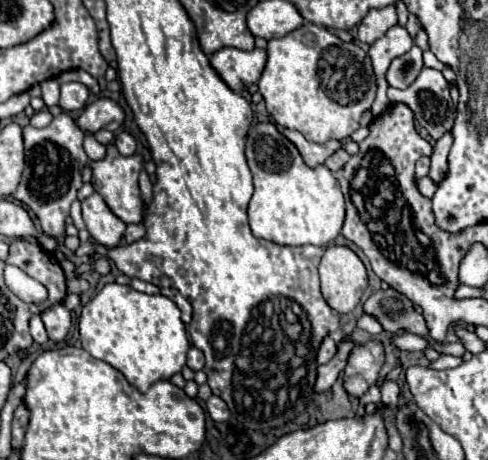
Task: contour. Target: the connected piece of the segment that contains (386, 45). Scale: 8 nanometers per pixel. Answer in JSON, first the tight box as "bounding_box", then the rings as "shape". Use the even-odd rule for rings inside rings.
{"bounding_box":[368,25,412,117],"shape":[[[400,25],[390,27],[386,31],[386,35],[382,35],[380,39],[376,39],[370,45],[368,55],[370,55],[372,67],[374,67],[376,85],[378,85],[378,93],[376,93],[376,99],[374,99],[374,105],[372,105],[372,115],[374,117],[378,117],[390,105],[390,101],[386,97],[386,89],[388,89],[386,67],[390,67],[392,59],[396,59],[398,55],[404,55],[410,47],[412,47],[412,37]]]}

